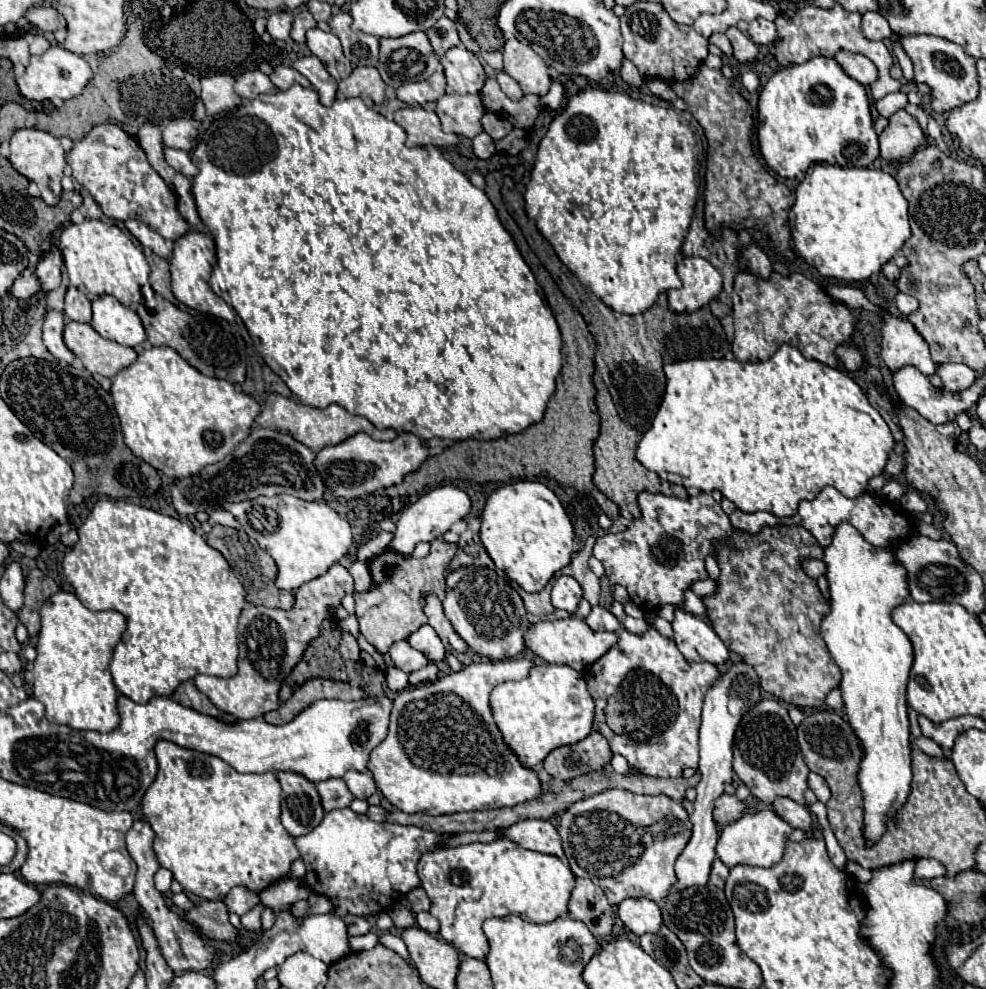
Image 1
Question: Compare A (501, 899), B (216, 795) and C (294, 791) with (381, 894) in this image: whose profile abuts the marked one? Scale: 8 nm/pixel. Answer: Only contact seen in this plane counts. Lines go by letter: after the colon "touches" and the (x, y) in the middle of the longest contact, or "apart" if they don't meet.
A: touches (417, 864)
B: touches (297, 849)
C: touches (313, 828)

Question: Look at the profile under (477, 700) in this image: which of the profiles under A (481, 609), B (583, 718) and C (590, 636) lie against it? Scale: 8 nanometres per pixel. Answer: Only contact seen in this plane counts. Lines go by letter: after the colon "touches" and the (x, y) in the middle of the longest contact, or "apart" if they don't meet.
A: touches (500, 659)
B: touches (497, 724)
C: touches (537, 657)

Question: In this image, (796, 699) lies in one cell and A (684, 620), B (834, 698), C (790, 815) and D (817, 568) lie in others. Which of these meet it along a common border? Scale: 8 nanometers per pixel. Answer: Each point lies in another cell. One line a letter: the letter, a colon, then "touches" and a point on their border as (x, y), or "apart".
A: touches (717, 634)
B: touches (827, 695)
C: apart
D: touches (804, 571)

